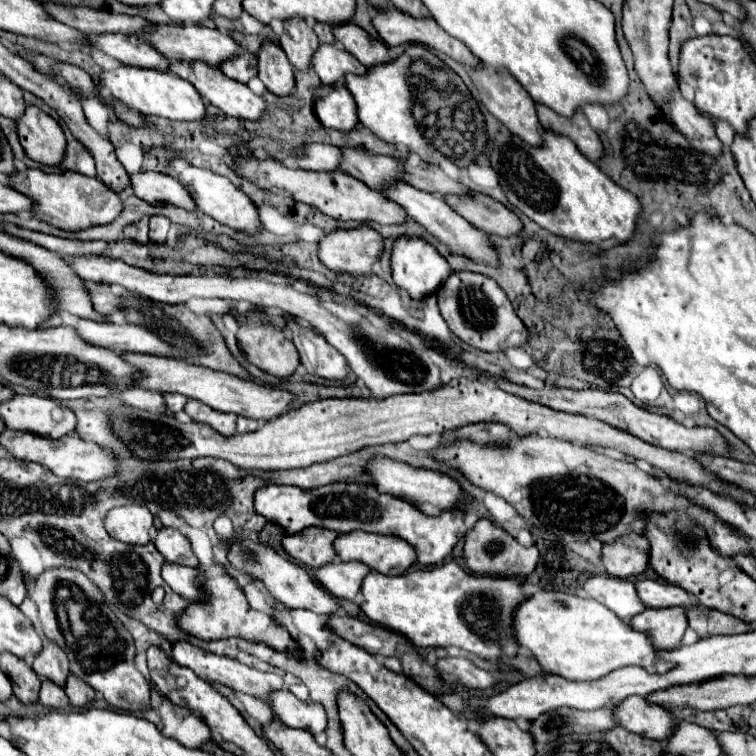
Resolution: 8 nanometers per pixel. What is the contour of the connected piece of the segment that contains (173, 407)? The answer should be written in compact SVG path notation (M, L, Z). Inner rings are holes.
M164 394L164 402L166 402L166 408L170 414L176 414L180 412L184 406L186 406L186 396L182 394Z

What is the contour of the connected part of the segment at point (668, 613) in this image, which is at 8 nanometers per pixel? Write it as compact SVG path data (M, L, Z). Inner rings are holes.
M646 608L642 614L640 614L640 620L642 624L638 624L638 616L636 616L636 626L642 626L642 628L636 628L636 630L642 630L642 632L648 632L648 636L652 636L652 644L656 644L658 650L676 650L682 646L682 636L684 636L684 630L688 628L688 622L686 622L686 612L682 608L664 608L658 612L656 616L656 610L652 612L652 628L648 626L648 610Z

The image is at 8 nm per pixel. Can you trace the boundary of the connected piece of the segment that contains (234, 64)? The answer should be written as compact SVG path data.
M242 52L234 60L226 60L220 70L232 80L248 84L248 80L256 76L256 56L250 52Z

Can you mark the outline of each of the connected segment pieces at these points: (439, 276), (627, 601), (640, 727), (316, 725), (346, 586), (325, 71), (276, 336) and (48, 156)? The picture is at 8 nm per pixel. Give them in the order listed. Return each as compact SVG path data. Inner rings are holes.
M402 236L394 244L394 252L392 252L392 274L394 274L396 286L402 288L402 290L406 290L412 300L424 300L426 296L434 294L438 288L442 288L444 280L452 274L452 268L438 254L438 250L434 246L430 246L428 242L424 242L420 238L404 238Z
M592 576L586 580L584 590L590 594L590 598L598 600L600 604L610 608L616 616L624 620L630 620L632 616L640 614L646 608L632 580L622 580L612 576Z
M628 696L620 704L612 704L610 710L614 712L616 726L652 740L666 740L676 724L676 718L668 710L648 704L642 696Z
M276 690L268 698L268 706L276 720L284 722L288 728L302 728L312 734L326 730L326 712L322 704L302 702L290 690Z
M330 562L314 570L314 578L338 600L354 600L370 568L362 562Z
M324 44L316 50L314 58L312 58L312 68L314 72L320 76L322 84L344 84L346 74L358 74L364 76L368 74L368 68L362 66L352 54L348 54L346 50L338 50L336 46Z
M240 314L240 316L234 316L234 318L236 318L238 326L240 326L236 338L238 338L238 344L240 344L240 348L242 348L248 362L252 362L260 370L264 370L264 372L268 372L268 374L272 374L276 378L290 378L296 372L296 368L300 366L300 356L296 352L296 346L292 344L292 340L282 338L284 332L280 332L274 326L266 324L256 314L244 314L244 316Z
M28 106L18 120L20 144L28 158L44 166L60 166L66 156L66 136L60 124L36 106Z

